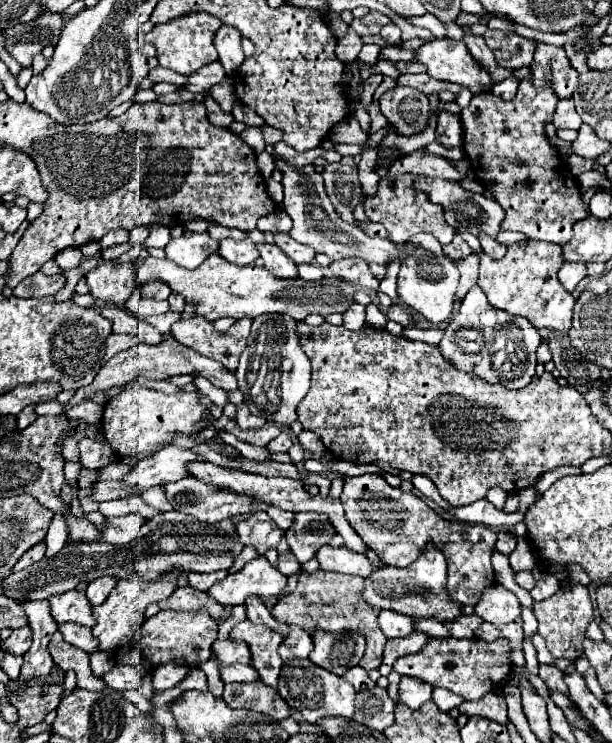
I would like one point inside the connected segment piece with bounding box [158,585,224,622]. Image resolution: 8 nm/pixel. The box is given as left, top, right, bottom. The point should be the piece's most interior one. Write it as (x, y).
(186, 598)

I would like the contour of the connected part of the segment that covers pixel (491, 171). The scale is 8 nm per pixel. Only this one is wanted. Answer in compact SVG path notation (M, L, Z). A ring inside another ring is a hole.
M532 78L520 80L520 88L514 100L506 102L492 92L484 92L472 98L470 106L462 110L462 126L464 126L464 150L470 160L470 168L478 180L494 194L498 204L504 208L506 216L502 220L502 230L522 232L528 238L566 244L572 238L572 226L590 214L588 204L582 202L582 192L578 188L576 178L572 176L568 164L562 160L558 148L554 148L546 136L544 126L552 122L552 114L556 110L558 96L552 88L538 88L532 84Z

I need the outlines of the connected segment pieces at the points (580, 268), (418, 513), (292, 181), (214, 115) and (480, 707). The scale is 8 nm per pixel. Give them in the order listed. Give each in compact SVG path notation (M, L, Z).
M564 262L560 272L558 272L558 278L562 282L562 286L568 290L568 292L574 292L576 284L586 278L586 264L582 262Z
M362 474L344 478L344 492L340 496L350 526L370 546L378 558L388 566L408 566L422 552L428 542L440 548L448 562L448 594L460 604L476 606L482 592L496 582L490 556L496 548L496 532L478 524L442 520L422 498L412 492L392 488L380 474Z
M276 160L276 166L282 170L282 186L284 186L284 210L288 216L294 220L294 226L290 230L290 236L302 244L312 246L316 252L326 254L330 260L342 260L342 258L362 258L366 262L376 262L376 264L386 264L392 258L404 260L414 246L408 246L406 250L398 250L390 240L384 238L370 238L364 234L358 226L350 226L340 216L334 212L334 206L326 198L324 190L324 180L322 174L314 170L314 166L304 166L304 168L294 168L282 160Z
M214 106L214 112L208 112L208 114L210 114L210 122L216 124L216 126L224 126L224 128L228 128L228 126L234 122L232 114L222 112L220 106Z
M490 692L486 698L480 698L476 702L464 702L460 704L460 712L474 716L480 714L484 718L492 718L498 724L508 724L508 716L506 716L506 702L502 692Z

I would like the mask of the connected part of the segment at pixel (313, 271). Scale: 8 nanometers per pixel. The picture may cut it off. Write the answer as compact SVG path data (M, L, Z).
M300 264L298 266L298 276L308 280L308 282L314 282L314 280L320 280L324 278L324 272L318 264Z

